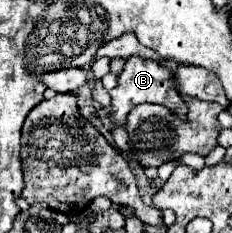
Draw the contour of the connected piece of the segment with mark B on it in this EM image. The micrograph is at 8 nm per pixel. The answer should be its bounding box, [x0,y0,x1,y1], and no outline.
[95,56,187,132]

